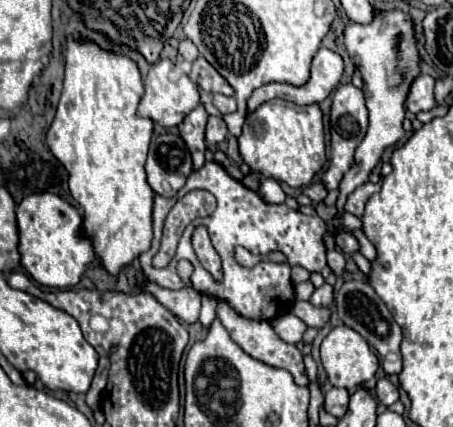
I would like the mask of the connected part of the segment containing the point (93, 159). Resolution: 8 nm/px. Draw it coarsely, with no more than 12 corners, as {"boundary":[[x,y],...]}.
{"boundary":[[68,38],[46,134],[118,278],[150,248],[138,66]]}

